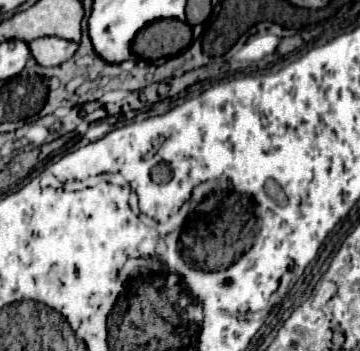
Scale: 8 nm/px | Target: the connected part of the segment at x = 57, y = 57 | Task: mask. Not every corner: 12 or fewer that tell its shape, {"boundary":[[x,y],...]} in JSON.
{"boundary":[[58,38],[32,40],[36,64],[50,68],[66,62],[78,44]]}

